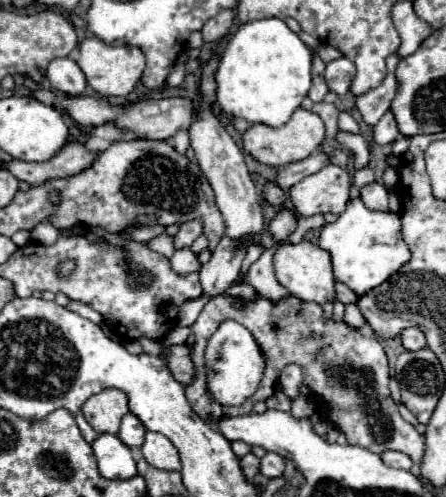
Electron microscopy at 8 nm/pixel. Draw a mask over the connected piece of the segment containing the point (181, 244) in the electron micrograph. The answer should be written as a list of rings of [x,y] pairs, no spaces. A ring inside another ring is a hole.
[[[191,220],[191,222],[185,222],[181,224],[179,232],[175,234],[173,238],[173,246],[175,250],[181,250],[181,248],[189,248],[193,244],[193,240],[201,234],[201,222],[199,220]]]

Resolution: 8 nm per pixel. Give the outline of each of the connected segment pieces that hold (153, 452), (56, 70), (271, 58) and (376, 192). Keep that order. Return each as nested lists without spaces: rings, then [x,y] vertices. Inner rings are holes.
[[[147,432],[141,450],[143,458],[151,466],[161,470],[181,470],[181,458],[177,454],[177,448],[163,434]]]
[[[57,58],[47,68],[47,78],[57,92],[69,96],[81,96],[87,88],[87,78],[71,58]]]
[[[279,18],[253,20],[233,34],[217,68],[217,102],[227,116],[283,126],[311,86],[311,50]]]
[[[371,182],[371,184],[363,186],[359,198],[371,210],[389,210],[389,204],[387,204],[387,188],[383,184],[379,184],[379,182]]]

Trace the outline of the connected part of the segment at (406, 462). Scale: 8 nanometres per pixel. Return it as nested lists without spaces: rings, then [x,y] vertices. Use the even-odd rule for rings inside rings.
[[[383,452],[381,458],[383,458],[383,462],[385,462],[387,466],[391,466],[391,468],[411,470],[411,466],[413,466],[413,460],[411,460],[407,454],[403,454],[403,452]]]

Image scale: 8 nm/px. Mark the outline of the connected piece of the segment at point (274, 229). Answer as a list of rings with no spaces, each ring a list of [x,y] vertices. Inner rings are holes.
[[[281,208],[275,214],[275,218],[271,220],[271,224],[269,224],[269,232],[273,234],[273,238],[277,242],[281,242],[289,234],[293,234],[295,228],[297,228],[297,214],[293,210],[289,210],[289,208]]]

